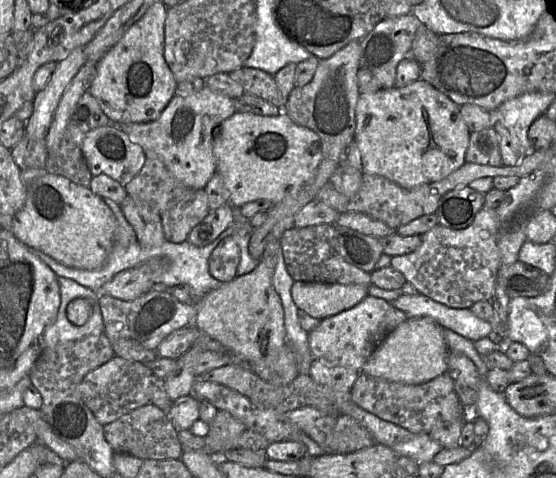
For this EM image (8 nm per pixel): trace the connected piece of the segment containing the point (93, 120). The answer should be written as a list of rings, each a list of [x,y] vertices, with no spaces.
[[[86,62],[62,95],[45,136],[48,158],[46,173],[63,176],[75,184],[89,187],[93,177],[82,154],[82,142],[92,130],[112,124],[98,102],[88,91],[96,75],[98,63]]]

